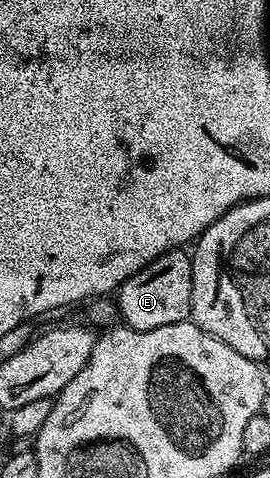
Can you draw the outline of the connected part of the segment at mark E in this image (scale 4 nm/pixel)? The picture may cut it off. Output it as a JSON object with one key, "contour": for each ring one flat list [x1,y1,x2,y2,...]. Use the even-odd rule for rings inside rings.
{"contour":[[181,249,169,250,156,257,146,268,128,277,116,294,121,321,131,330,153,331,187,321,193,304,193,268,191,257]]}

